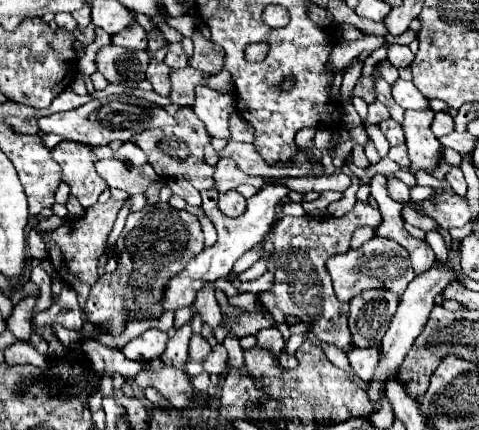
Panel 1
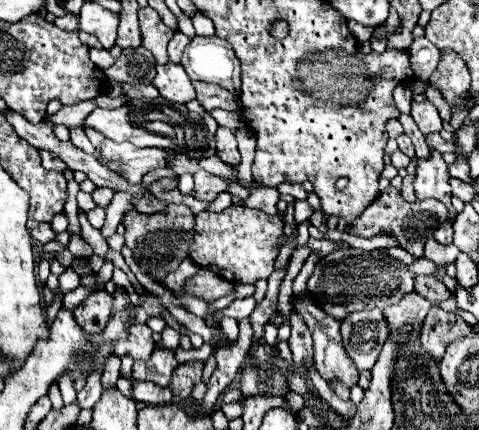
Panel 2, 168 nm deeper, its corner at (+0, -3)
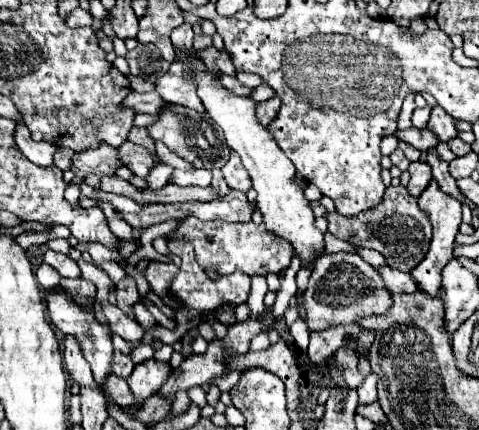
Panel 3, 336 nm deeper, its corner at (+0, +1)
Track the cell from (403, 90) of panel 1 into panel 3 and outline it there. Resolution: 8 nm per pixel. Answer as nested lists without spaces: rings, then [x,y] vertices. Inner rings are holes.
[[[434,106],[430,112],[430,120],[428,120],[428,130],[432,130],[442,142],[448,142],[450,138],[456,136],[456,128],[454,128],[454,118],[450,114],[446,114],[440,106]]]

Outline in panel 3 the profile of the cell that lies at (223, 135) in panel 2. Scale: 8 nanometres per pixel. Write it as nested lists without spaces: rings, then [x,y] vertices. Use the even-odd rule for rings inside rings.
[[[230,152],[228,164],[222,168],[222,172],[224,172],[224,178],[226,178],[228,186],[234,188],[234,190],[246,192],[246,190],[252,186],[252,184],[250,184],[250,176],[248,176],[246,168],[242,166],[240,156],[236,156],[236,152]]]

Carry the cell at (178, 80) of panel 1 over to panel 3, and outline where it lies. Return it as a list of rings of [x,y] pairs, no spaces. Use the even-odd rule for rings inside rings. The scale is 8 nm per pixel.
[[[222,76],[222,82],[220,82],[226,90],[230,90],[232,94],[236,94],[236,96],[248,96],[250,94],[250,88],[246,88],[246,86],[242,86],[236,78],[232,78],[232,76]]]

